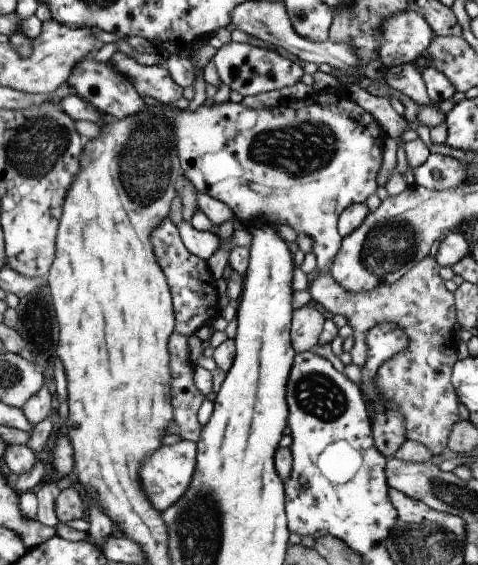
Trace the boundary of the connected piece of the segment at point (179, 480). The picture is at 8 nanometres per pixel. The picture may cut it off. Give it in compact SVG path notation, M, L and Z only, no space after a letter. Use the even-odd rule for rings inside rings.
M182 440L175 445L160 446L154 453L148 454L138 470L138 481L142 493L147 497L150 505L159 512L172 507L189 487L189 483L196 471L197 445L190 440Z

